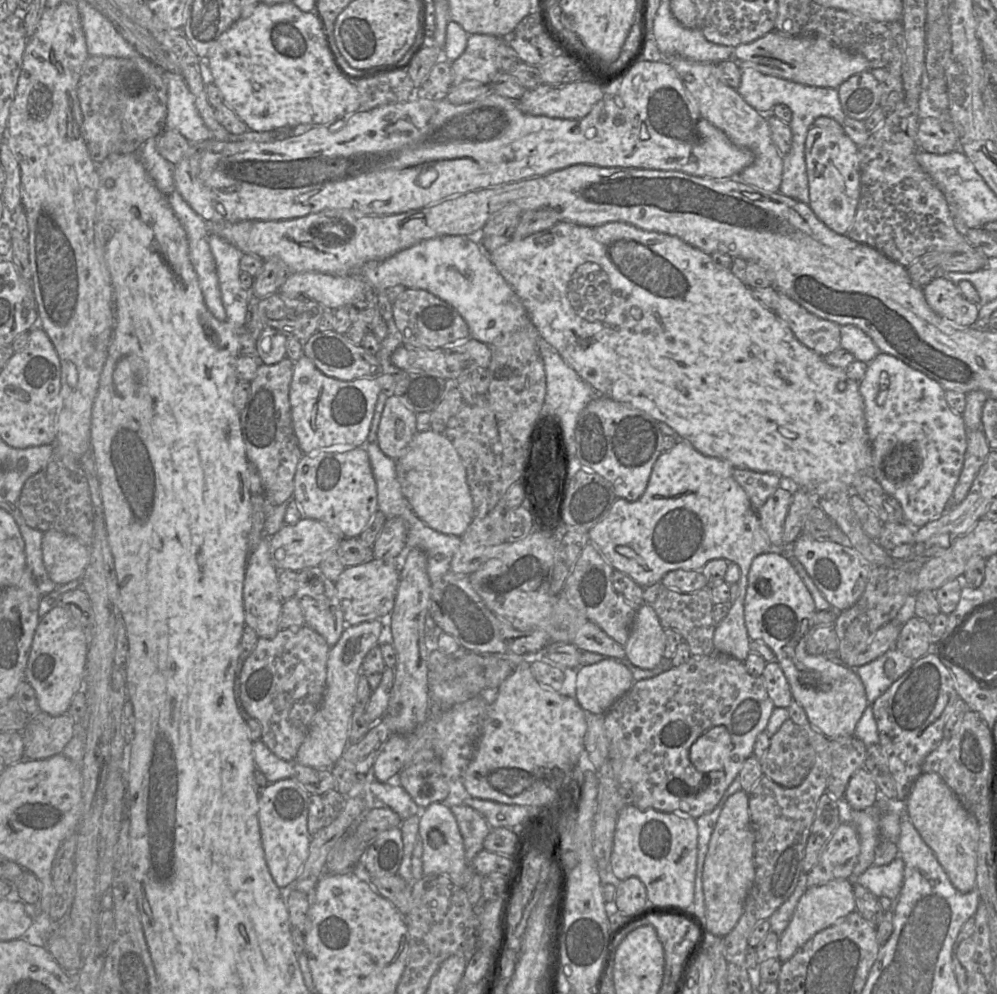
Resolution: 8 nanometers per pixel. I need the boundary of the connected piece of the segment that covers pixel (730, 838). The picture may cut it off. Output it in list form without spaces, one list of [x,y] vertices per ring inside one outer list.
[[[742,789],[725,802],[712,832],[702,873],[706,933],[725,937],[738,923],[754,883],[754,834],[749,814],[749,796]]]

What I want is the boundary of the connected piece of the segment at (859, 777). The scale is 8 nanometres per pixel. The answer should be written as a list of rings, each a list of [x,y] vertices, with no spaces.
[[[863,767],[850,778],[844,794],[848,806],[856,811],[874,806],[880,801],[880,797],[875,781]]]

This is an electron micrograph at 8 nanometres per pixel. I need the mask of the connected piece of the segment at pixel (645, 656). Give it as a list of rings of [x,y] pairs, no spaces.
[[[641,605],[624,645],[626,658],[638,668],[651,670],[662,661],[664,648],[664,628],[656,612],[651,605]]]

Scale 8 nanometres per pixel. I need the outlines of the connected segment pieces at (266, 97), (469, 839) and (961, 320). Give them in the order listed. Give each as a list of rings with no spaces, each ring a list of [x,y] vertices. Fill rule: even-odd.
[[[258,2],[219,37],[216,44],[211,49],[209,57],[201,60],[207,61],[213,76],[213,83],[220,90],[224,98],[224,103],[233,109],[250,130],[255,132],[294,128],[299,125],[321,126],[332,124],[360,110],[360,95],[356,85],[354,85],[355,81],[352,77],[346,76],[336,64],[326,39],[324,27],[313,12],[302,12],[292,2],[275,5]]]
[[[456,805],[450,808],[454,815],[465,848],[464,885],[468,884],[474,875],[472,861],[483,850],[483,842],[492,830],[485,818],[467,805]]]
[[[943,276],[935,277],[922,288],[929,307],[939,316],[961,326],[973,326],[979,305],[969,302],[957,284]]]

